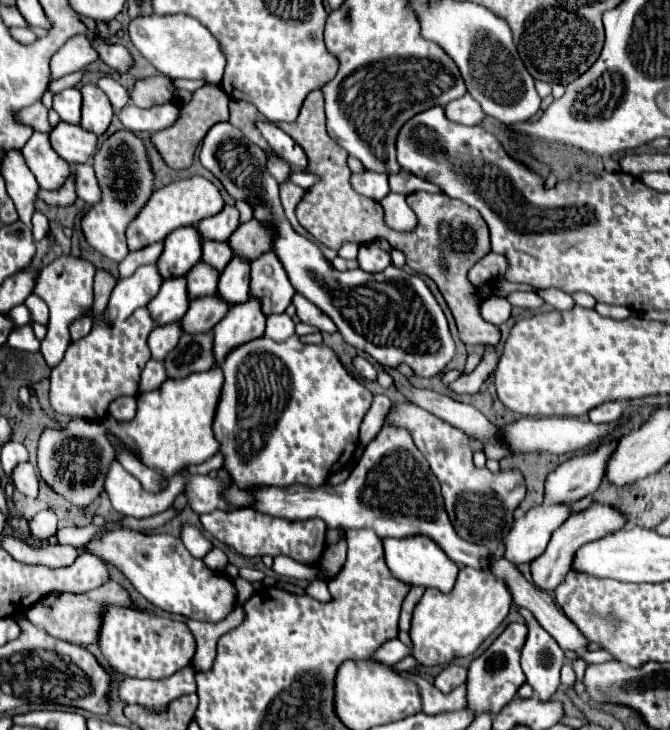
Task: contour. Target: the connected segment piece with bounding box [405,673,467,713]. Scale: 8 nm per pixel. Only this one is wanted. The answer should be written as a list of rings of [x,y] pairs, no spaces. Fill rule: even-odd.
[[[405,673],[405,677],[409,681],[413,681],[419,687],[419,695],[423,697],[423,713],[447,713],[447,711],[455,711],[455,709],[463,709],[467,705],[465,701],[465,685],[457,687],[453,693],[443,695],[441,691],[437,691],[433,687],[433,683],[425,681],[419,675],[409,675]]]

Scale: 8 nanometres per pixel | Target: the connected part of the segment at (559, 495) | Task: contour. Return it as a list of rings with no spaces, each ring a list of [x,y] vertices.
[[[603,443],[597,451],[571,457],[551,471],[545,479],[545,505],[575,503],[599,487],[605,471],[605,461],[617,443]]]

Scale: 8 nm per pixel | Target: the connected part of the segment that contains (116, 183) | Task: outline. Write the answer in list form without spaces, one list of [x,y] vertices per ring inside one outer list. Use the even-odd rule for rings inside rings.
[[[127,129],[115,131],[113,135],[103,139],[101,147],[93,153],[93,169],[101,187],[101,199],[83,215],[81,231],[85,235],[85,241],[93,249],[119,263],[129,253],[125,243],[127,225],[139,215],[139,209],[143,209],[143,205],[147,205],[147,201],[151,199],[155,191],[155,173],[149,163],[145,143]],[[103,147],[109,147],[109,151],[103,151]]]

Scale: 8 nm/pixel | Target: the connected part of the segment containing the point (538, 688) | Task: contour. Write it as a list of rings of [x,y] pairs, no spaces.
[[[519,609],[525,617],[529,635],[521,651],[521,669],[527,677],[527,683],[533,687],[533,697],[539,701],[549,701],[551,695],[559,689],[559,671],[563,667],[563,649],[557,641],[533,619],[527,609]]]

